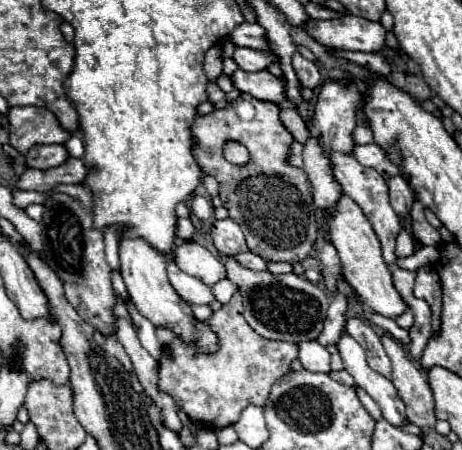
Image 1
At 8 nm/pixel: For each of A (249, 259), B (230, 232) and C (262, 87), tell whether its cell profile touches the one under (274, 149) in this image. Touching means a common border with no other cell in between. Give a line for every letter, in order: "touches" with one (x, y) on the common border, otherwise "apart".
A: touches (259, 254)
B: touches (241, 230)
C: touches (260, 98)

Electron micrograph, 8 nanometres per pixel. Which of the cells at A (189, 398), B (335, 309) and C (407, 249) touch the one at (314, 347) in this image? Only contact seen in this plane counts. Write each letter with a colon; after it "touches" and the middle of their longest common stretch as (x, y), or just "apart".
A: touches (297, 351)
B: touches (321, 343)
C: apart

